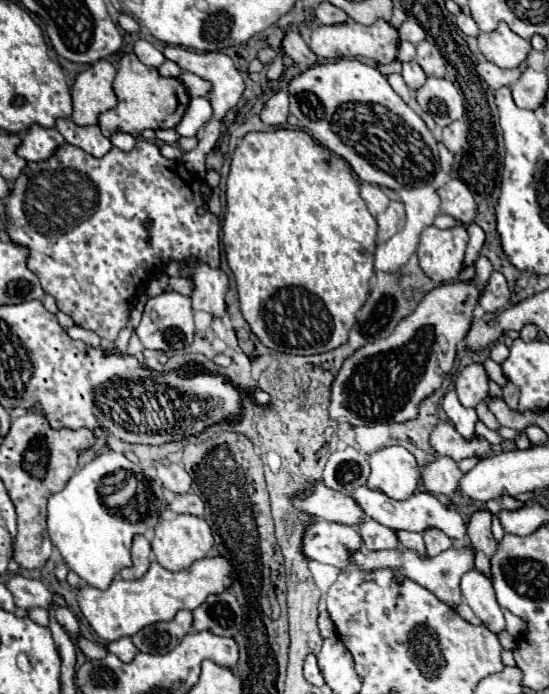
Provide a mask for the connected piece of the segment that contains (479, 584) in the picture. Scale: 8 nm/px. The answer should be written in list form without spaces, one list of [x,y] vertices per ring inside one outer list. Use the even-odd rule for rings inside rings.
[[[477,569],[467,571],[461,579],[461,591],[463,591],[467,605],[475,611],[479,619],[483,619],[487,629],[491,629],[493,633],[499,633],[501,629],[505,629],[503,609],[499,607],[495,599],[493,583],[485,573]]]

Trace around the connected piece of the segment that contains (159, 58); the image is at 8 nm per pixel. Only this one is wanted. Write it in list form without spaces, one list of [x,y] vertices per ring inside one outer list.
[[[139,39],[139,41],[135,43],[133,51],[135,51],[135,55],[139,57],[139,61],[143,61],[145,65],[151,65],[151,67],[159,67],[159,65],[165,61],[161,49],[159,49],[157,45],[145,41],[145,39]]]

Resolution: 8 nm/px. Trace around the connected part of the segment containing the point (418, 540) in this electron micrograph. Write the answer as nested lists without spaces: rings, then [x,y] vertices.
[[[397,531],[399,533],[399,541],[405,549],[411,549],[415,551],[421,559],[427,557],[427,551],[425,551],[425,545],[423,545],[423,537],[419,533],[407,533],[407,531]]]

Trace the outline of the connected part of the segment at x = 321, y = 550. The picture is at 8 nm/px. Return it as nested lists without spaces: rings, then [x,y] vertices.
[[[315,521],[305,531],[303,553],[309,559],[345,569],[351,563],[351,553],[359,551],[361,547],[363,539],[355,527],[331,521]]]

